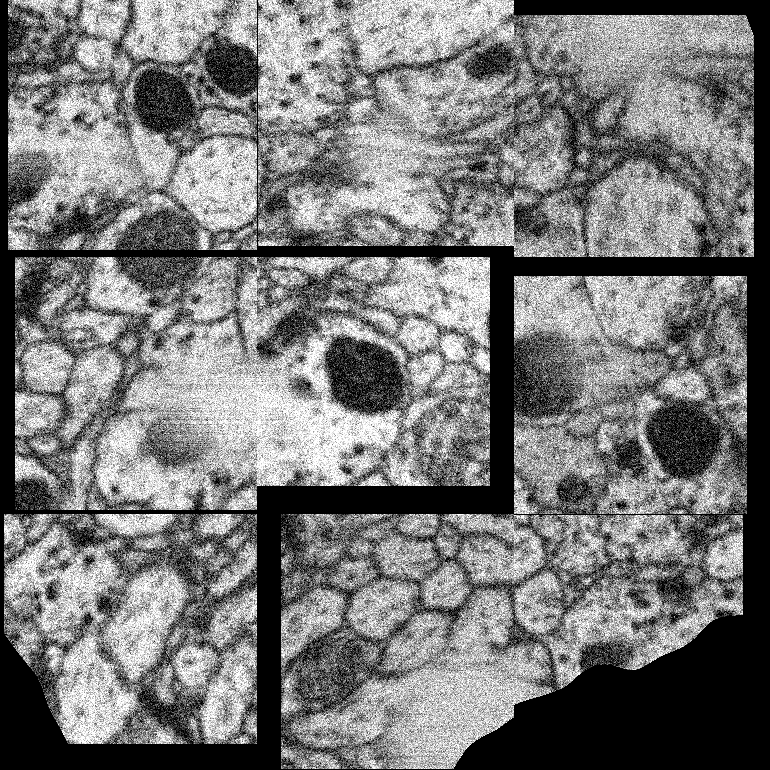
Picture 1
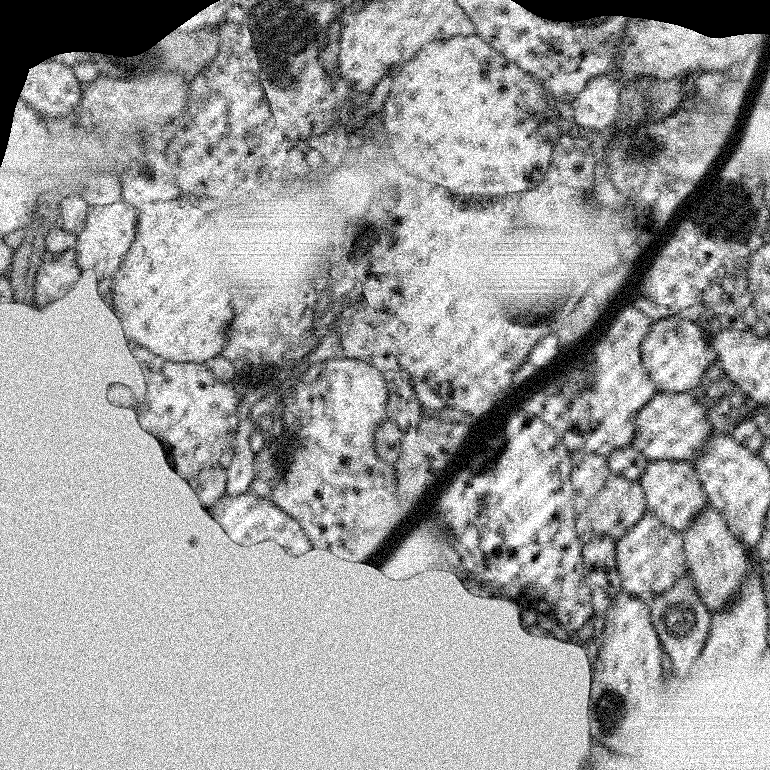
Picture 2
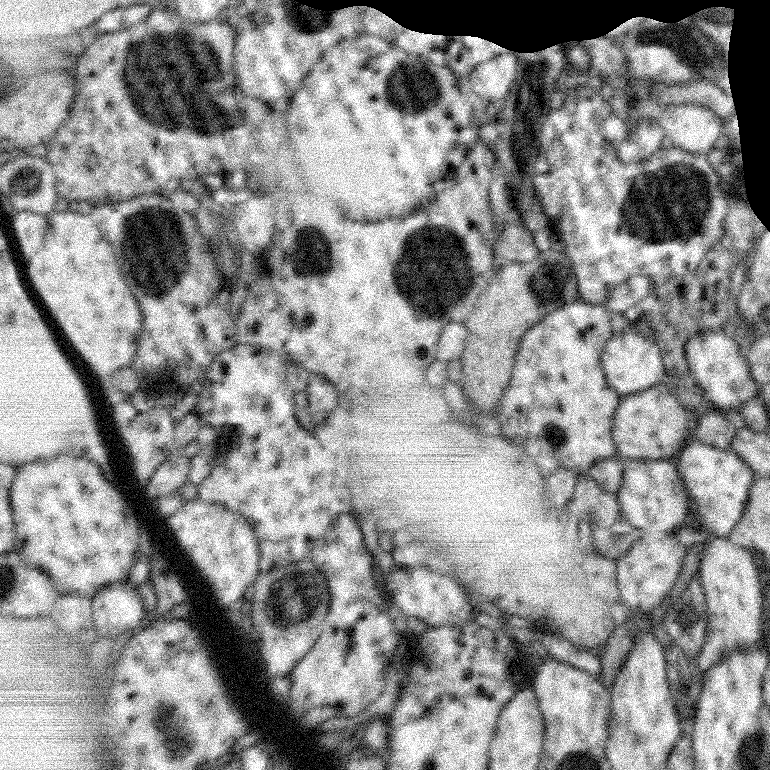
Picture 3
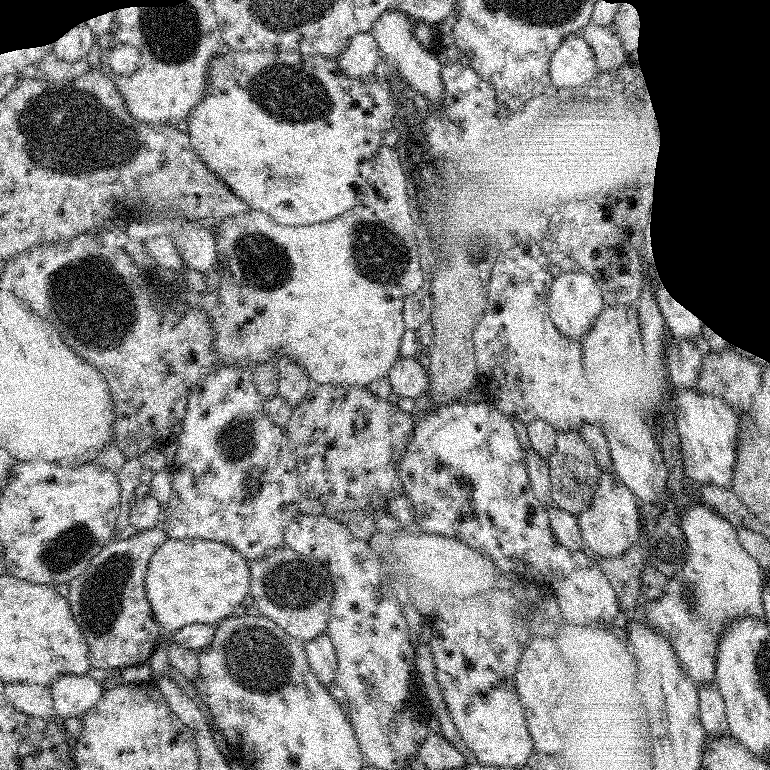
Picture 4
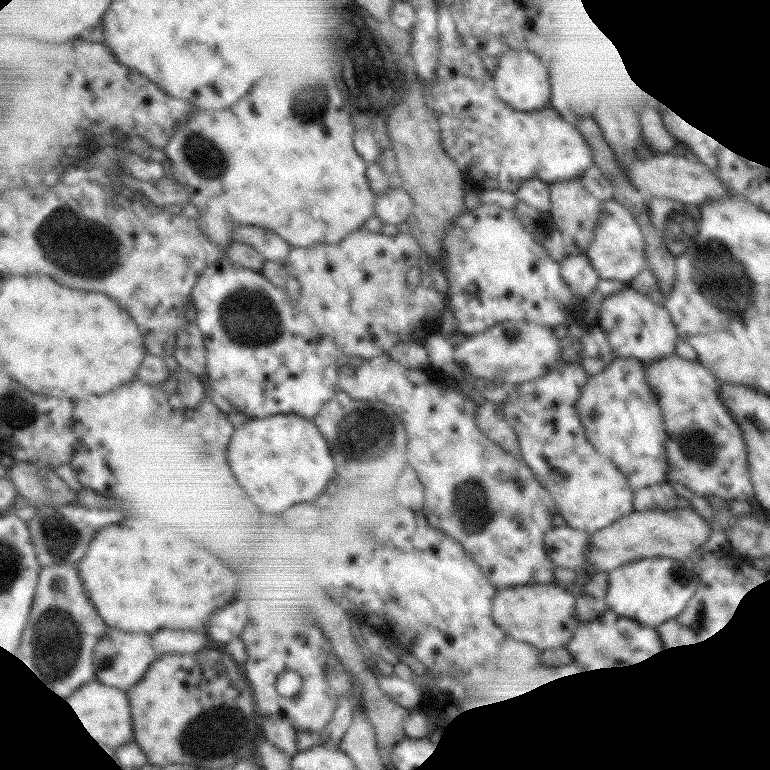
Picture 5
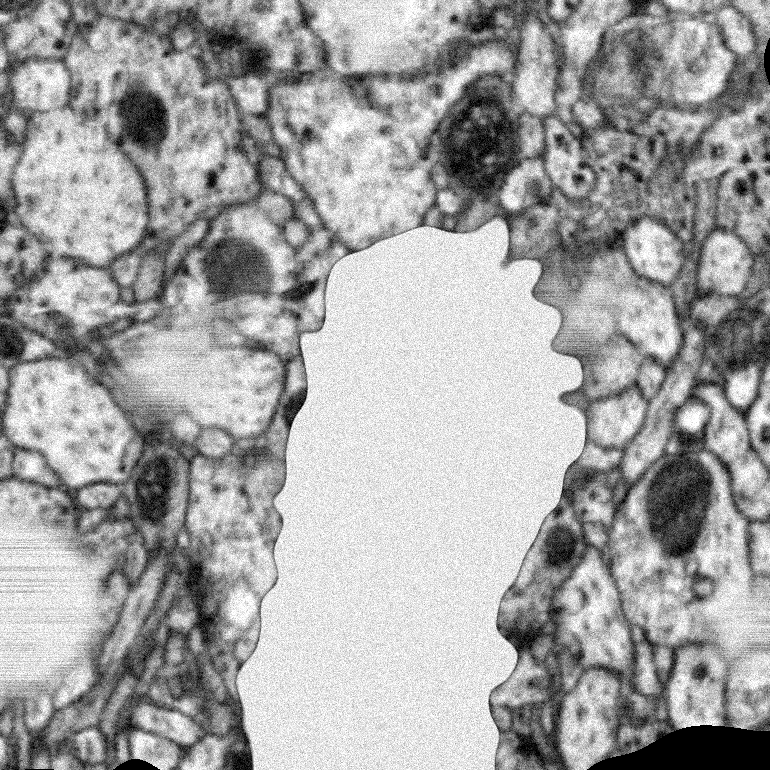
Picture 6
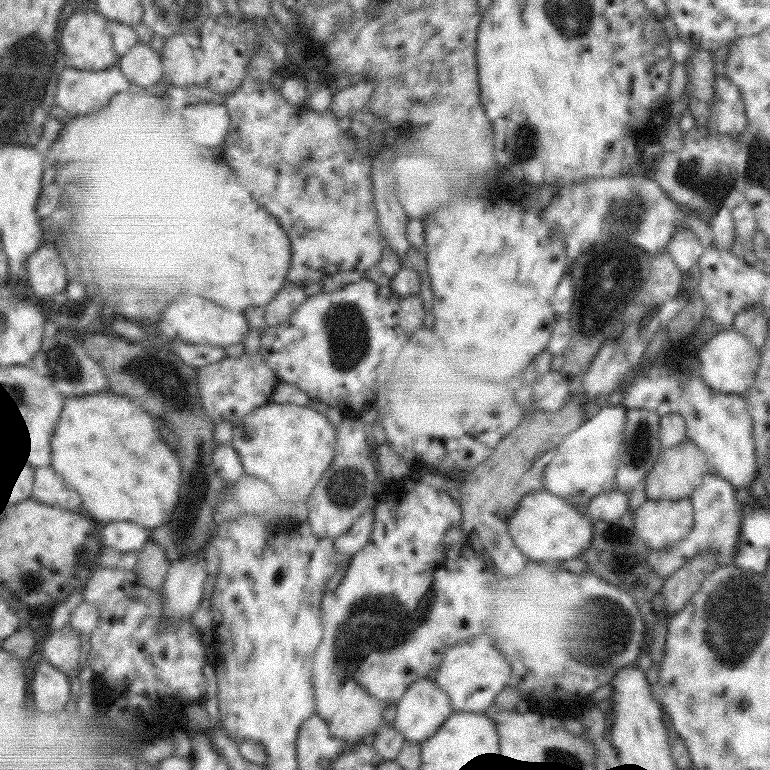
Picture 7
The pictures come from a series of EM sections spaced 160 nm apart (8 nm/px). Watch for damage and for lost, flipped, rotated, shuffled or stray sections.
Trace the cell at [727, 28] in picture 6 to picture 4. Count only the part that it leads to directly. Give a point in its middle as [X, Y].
[611, 53]

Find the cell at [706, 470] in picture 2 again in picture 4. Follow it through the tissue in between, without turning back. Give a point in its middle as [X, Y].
[708, 434]

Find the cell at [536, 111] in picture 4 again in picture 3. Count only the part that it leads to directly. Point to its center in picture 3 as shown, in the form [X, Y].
[646, 139]

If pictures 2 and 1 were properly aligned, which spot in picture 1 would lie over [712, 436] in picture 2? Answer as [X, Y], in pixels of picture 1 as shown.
[505, 610]

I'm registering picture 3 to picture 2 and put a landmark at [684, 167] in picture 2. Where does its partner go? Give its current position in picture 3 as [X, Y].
[580, 145]

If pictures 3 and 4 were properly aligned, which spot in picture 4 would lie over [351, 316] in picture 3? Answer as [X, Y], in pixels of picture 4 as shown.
[319, 309]

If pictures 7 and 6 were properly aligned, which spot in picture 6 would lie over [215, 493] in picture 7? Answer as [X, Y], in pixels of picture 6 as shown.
[181, 444]

